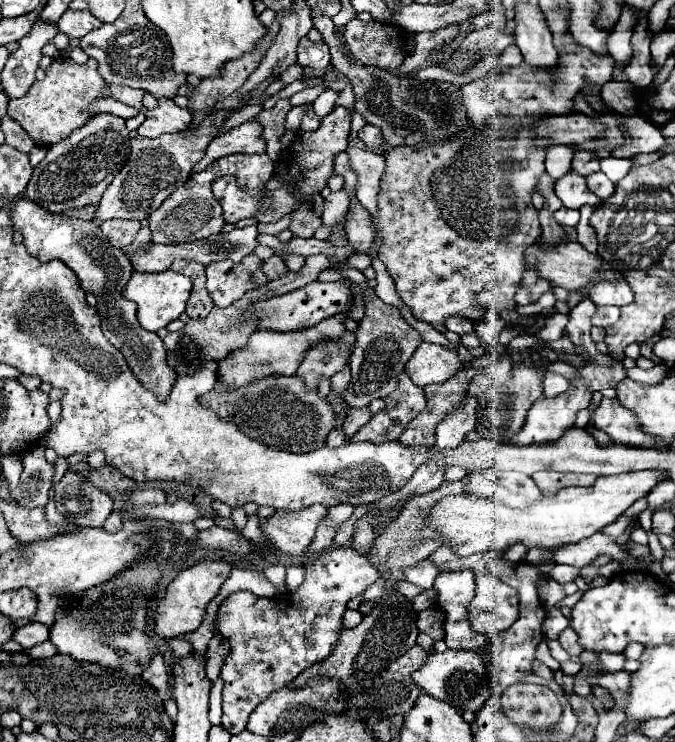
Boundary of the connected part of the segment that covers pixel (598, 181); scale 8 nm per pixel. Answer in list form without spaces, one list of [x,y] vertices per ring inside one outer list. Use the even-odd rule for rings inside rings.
[[[597,171],[597,173],[587,175],[587,185],[589,185],[589,189],[591,189],[595,195],[599,195],[601,199],[611,197],[613,191],[615,191],[613,183],[607,179],[607,175],[605,175],[603,171]]]

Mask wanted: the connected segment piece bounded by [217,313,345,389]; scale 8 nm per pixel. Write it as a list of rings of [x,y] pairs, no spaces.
[[[339,313],[335,317],[325,319],[317,327],[309,327],[303,331],[287,331],[287,333],[255,331],[243,349],[233,351],[229,359],[219,361],[217,373],[221,375],[227,389],[243,387],[243,385],[253,383],[253,381],[267,377],[267,375],[295,375],[299,363],[303,361],[303,351],[307,351],[307,343],[319,343],[319,339],[339,339],[345,333],[343,319],[345,319],[345,315]]]

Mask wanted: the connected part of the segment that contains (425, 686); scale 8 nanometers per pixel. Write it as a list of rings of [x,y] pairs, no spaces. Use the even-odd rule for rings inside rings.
[[[431,651],[425,665],[413,673],[413,681],[431,697],[441,699],[459,711],[479,711],[483,701],[489,697],[489,685],[485,683],[485,665],[481,657],[471,651]],[[471,677],[471,679],[469,679]]]

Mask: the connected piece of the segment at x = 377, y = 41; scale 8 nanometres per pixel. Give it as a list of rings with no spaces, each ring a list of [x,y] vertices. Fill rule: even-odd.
[[[351,19],[345,25],[345,47],[363,65],[373,65],[381,69],[397,69],[403,63],[399,47],[405,45],[403,33],[391,23],[381,21],[361,21]]]

